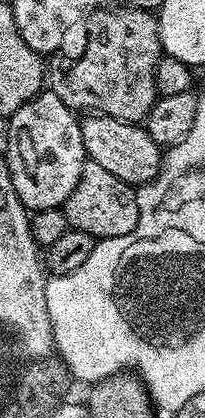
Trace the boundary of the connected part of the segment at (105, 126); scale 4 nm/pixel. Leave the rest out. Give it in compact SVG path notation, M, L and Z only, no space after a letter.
M89 113L81 119L81 132L88 162L103 165L103 169L115 173L119 181L140 185L150 183L159 173L163 148L151 138L144 126L128 123L110 115Z

